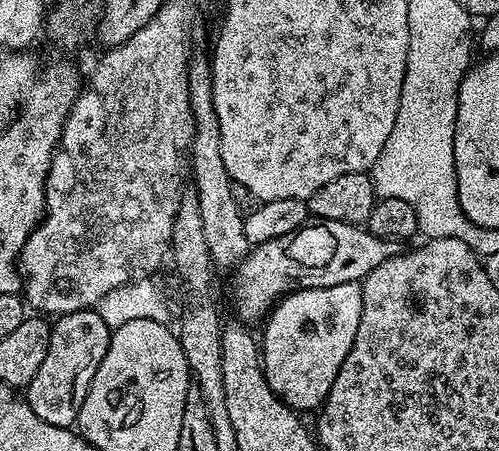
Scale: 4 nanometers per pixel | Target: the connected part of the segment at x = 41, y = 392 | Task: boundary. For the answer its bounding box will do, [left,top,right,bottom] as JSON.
[25,310,112,428]

